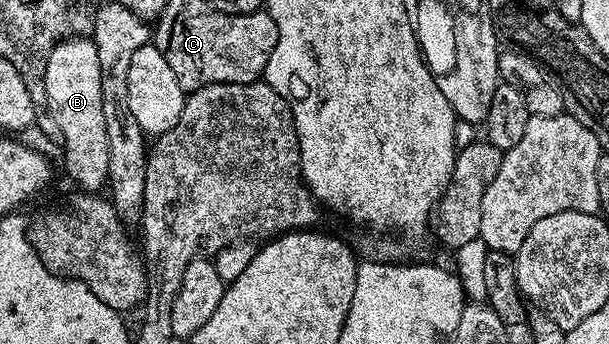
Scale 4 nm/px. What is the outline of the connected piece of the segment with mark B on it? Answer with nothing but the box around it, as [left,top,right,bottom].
[41,36,109,192]

